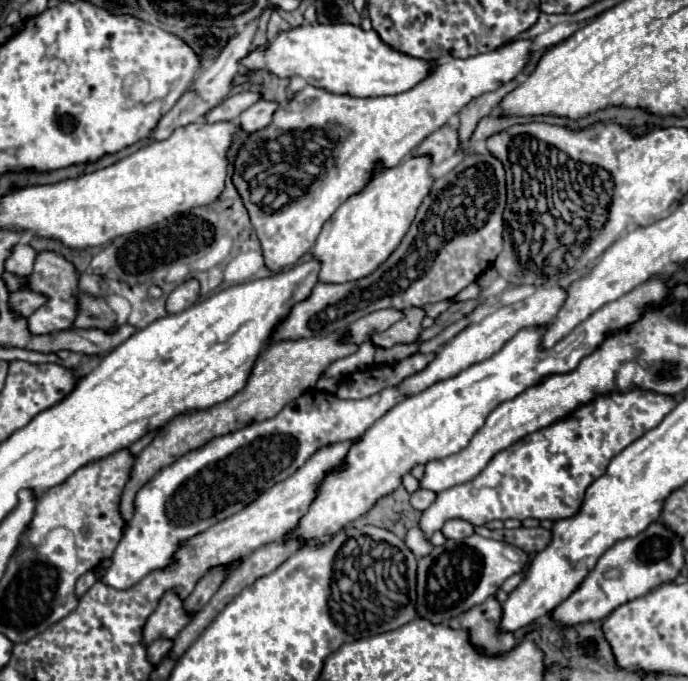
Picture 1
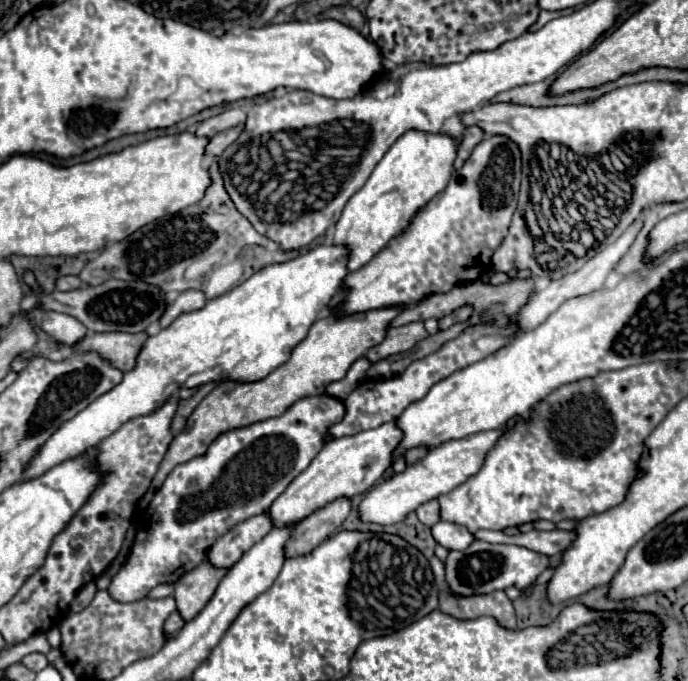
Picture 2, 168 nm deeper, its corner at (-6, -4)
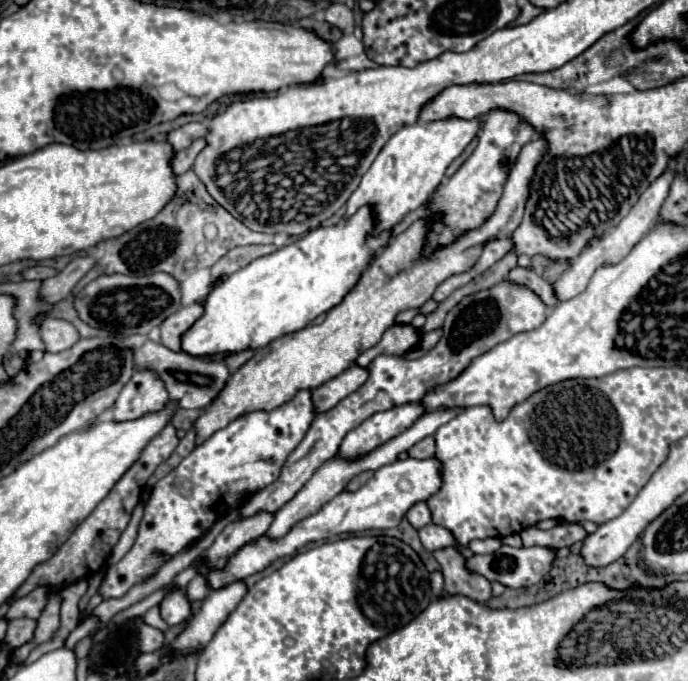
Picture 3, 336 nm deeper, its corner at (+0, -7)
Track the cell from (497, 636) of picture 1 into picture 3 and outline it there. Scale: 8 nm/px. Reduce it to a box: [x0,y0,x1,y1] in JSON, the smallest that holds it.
[432,547,492,603]

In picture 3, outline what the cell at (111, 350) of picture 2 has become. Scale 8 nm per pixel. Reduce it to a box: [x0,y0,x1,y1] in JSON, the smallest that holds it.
[134,341,230,409]

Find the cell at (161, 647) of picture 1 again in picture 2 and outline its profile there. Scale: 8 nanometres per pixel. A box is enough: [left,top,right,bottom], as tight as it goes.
[164,612,184,640]

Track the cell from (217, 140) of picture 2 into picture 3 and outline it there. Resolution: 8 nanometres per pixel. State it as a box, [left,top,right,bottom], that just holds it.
[170,139,206,175]

